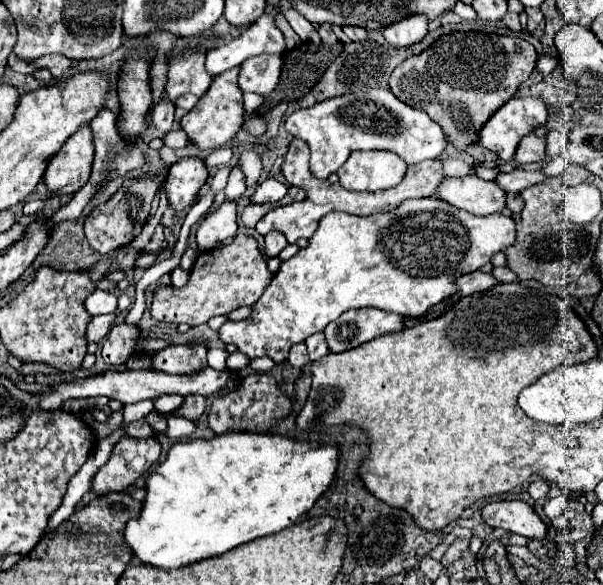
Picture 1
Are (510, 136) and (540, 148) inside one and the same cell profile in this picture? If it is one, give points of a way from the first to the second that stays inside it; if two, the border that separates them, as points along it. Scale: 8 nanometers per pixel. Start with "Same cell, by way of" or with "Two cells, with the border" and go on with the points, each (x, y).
Two cells, with the border (513, 161), (520, 141), (524, 137), (526, 137), (526, 135), (530, 134)

